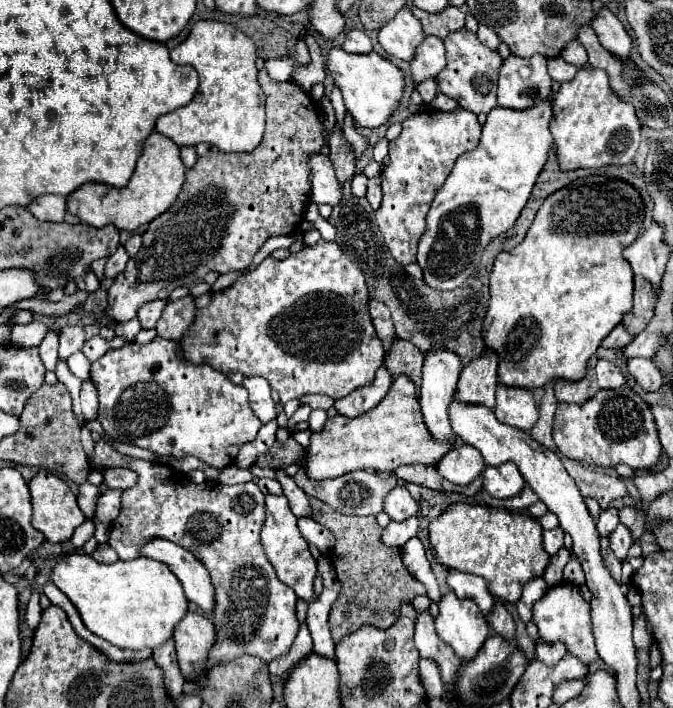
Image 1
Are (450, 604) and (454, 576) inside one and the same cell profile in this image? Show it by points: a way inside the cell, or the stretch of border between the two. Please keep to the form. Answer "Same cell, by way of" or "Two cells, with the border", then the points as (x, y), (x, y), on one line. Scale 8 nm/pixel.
Two cells, with the border (451, 592), (461, 599), (472, 599), (475, 601), (485, 615)

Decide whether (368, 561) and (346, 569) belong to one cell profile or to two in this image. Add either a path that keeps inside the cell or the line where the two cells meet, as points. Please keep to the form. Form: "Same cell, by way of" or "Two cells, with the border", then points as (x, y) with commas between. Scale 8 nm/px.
Same cell, by way of (356, 565)

